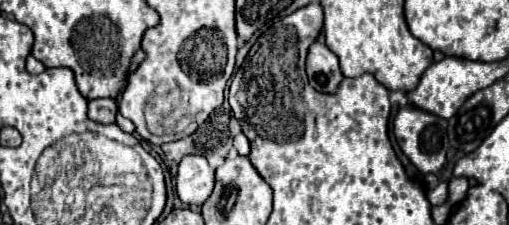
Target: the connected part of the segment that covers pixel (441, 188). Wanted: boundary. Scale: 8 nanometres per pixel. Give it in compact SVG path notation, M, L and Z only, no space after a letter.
M440 182L438 185L427 192L427 198L432 206L441 205L448 199L448 182Z

